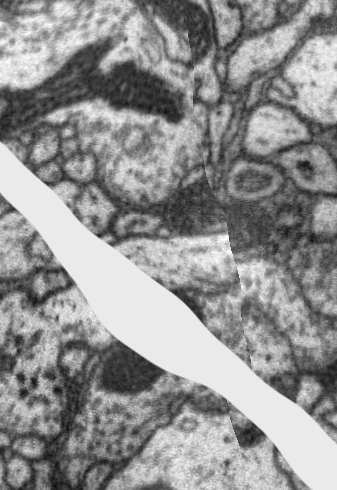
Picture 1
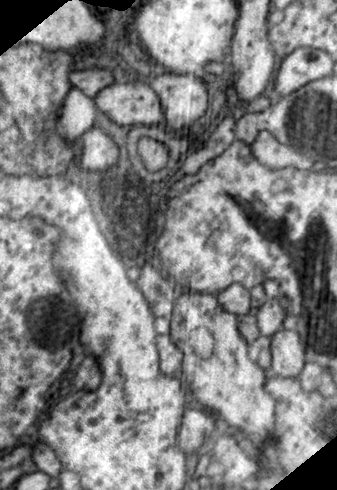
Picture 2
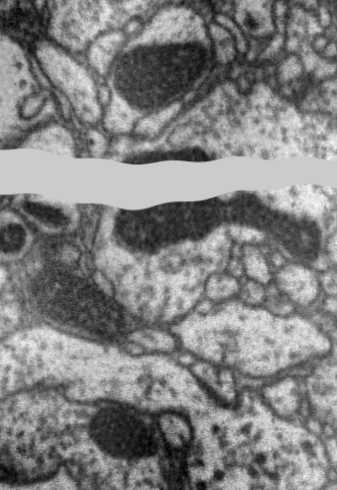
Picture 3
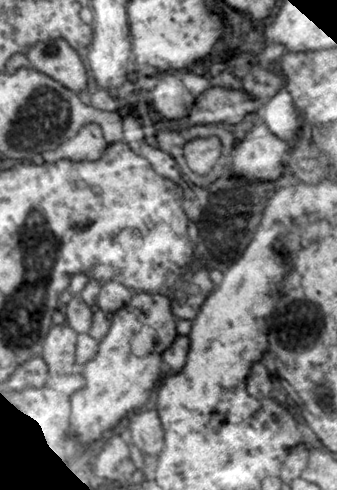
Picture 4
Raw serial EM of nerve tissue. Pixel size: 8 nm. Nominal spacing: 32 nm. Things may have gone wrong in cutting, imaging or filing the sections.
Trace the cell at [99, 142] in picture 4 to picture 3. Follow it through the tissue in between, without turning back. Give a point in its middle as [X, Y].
[150, 125]

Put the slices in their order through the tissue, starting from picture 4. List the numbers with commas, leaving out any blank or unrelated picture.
4, 2, 1, 3

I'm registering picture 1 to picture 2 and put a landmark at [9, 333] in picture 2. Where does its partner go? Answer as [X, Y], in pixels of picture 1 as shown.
[154, 402]

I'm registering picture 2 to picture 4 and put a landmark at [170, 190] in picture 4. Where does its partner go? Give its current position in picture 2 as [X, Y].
[183, 190]

